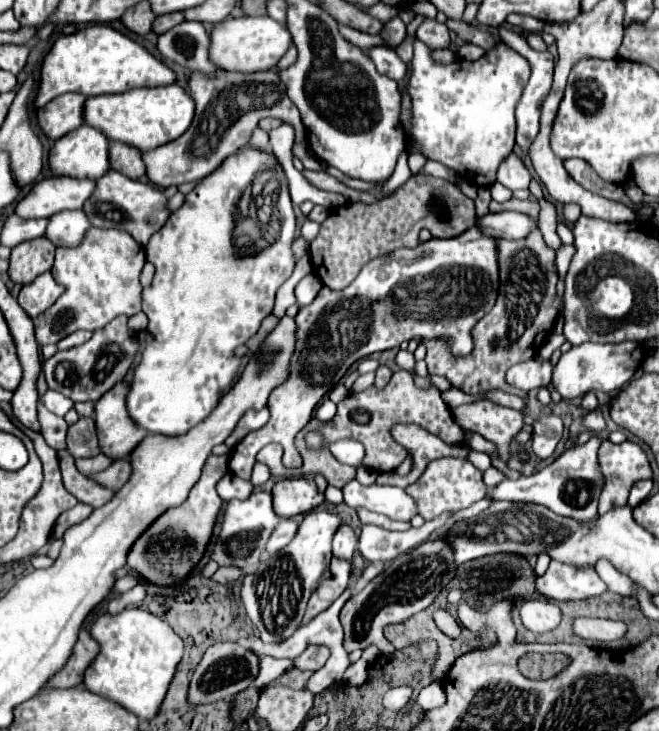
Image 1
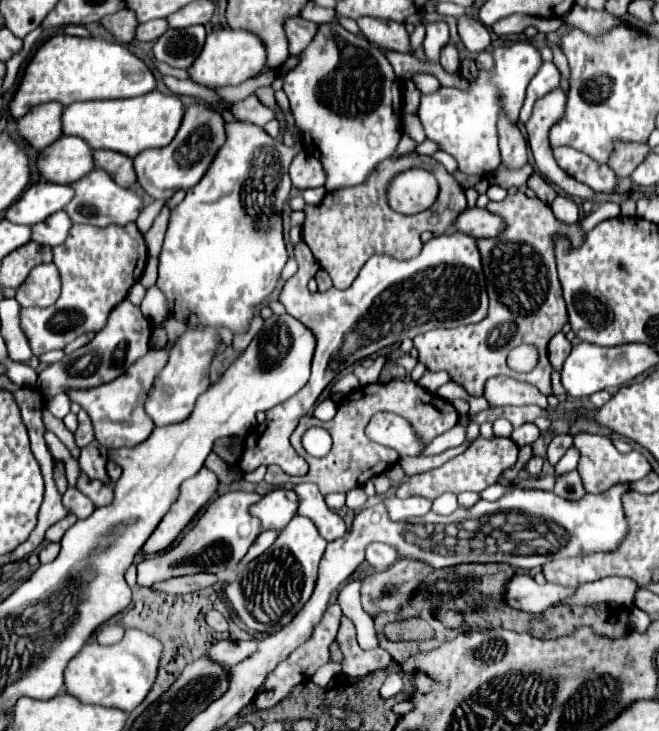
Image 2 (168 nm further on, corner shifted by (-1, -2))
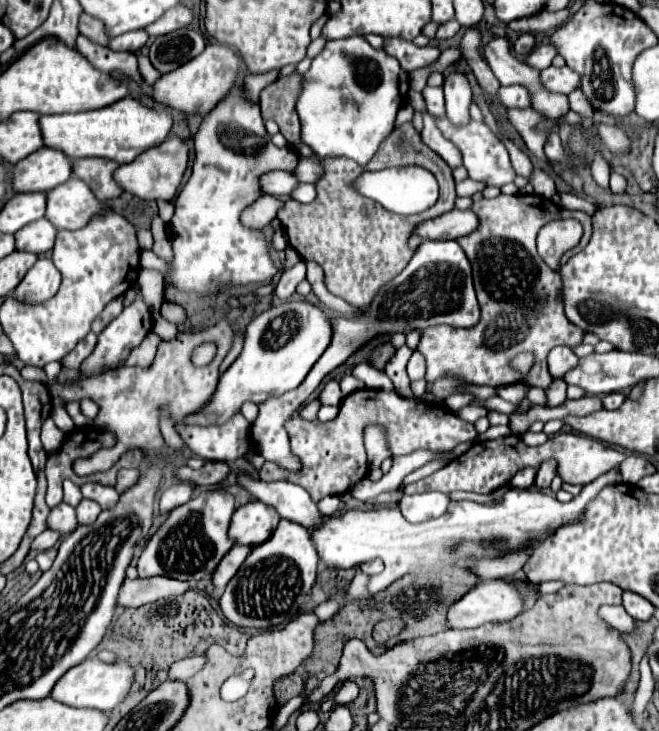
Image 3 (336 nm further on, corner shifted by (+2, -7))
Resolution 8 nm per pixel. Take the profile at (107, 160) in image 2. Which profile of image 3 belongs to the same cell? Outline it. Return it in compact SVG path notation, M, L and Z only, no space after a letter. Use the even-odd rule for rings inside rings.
M78 158L74 160L74 176L84 180L100 200L112 200L124 192L114 178L118 166L118 162L106 158Z

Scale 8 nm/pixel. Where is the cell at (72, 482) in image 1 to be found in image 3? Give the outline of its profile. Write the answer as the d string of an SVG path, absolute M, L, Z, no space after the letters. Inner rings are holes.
M62 502L62 504L58 504L58 506L54 506L54 508L50 510L48 528L58 530L60 534L68 534L68 532L72 532L76 526L78 526L76 508L72 508L70 504Z

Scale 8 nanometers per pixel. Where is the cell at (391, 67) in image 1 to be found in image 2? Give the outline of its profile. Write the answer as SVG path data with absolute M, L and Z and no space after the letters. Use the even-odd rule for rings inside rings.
M417 73L417 75L413 77L413 81L415 81L415 85L417 85L417 89L419 89L421 93L431 93L431 91L437 91L437 89L441 87L439 81L437 81L437 77L425 75L425 73Z

